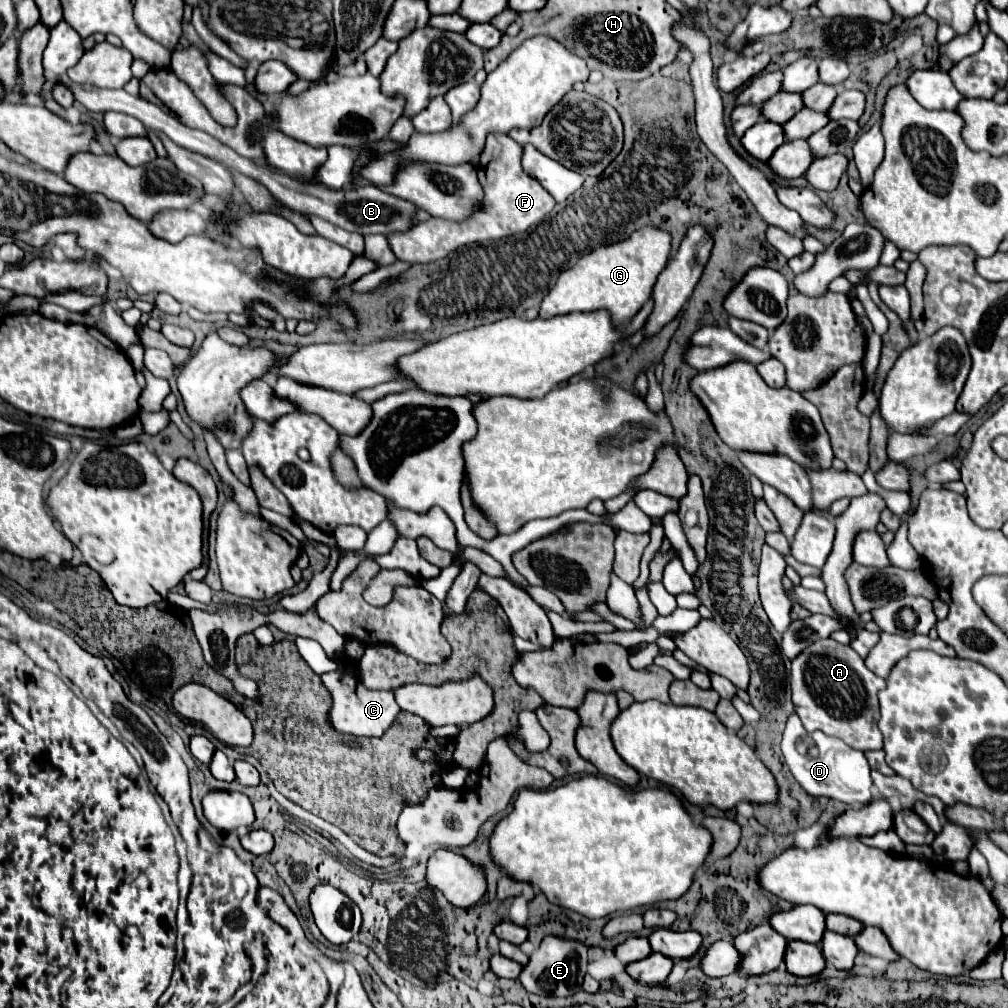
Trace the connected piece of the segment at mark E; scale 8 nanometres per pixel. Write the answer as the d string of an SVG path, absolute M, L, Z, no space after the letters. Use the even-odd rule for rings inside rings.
M546 936L532 952L530 962L520 974L522 986L540 996L572 996L582 988L582 978L588 964L588 944L564 936Z

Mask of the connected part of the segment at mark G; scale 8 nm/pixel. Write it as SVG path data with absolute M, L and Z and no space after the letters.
M642 228L630 238L602 246L592 254L580 258L580 262L564 270L556 286L548 292L540 306L540 318L562 316L570 312L596 312L608 310L616 328L622 328L636 316L636 312L650 300L658 274L666 268L670 258L670 236L658 228Z

